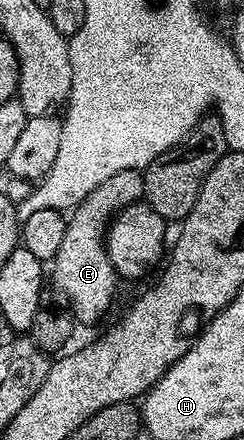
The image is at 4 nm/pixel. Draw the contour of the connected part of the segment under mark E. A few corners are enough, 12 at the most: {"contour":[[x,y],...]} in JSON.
{"contour":[[123,169],[91,189],[65,224],[53,283],[78,324],[103,318],[119,276],[105,237],[144,194]]}

